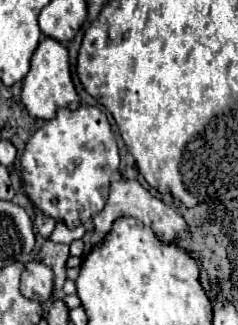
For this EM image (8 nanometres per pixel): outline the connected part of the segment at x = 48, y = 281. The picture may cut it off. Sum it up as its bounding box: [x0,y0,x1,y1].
[20,261,52,303]

